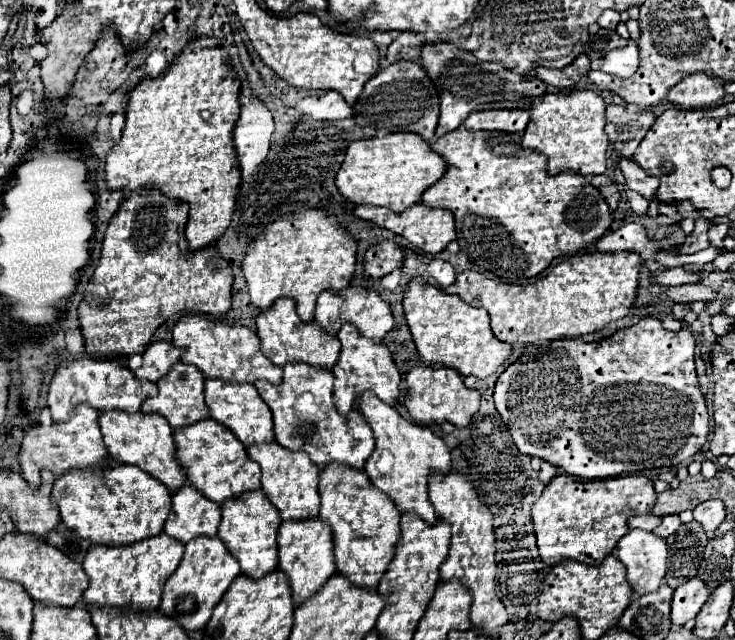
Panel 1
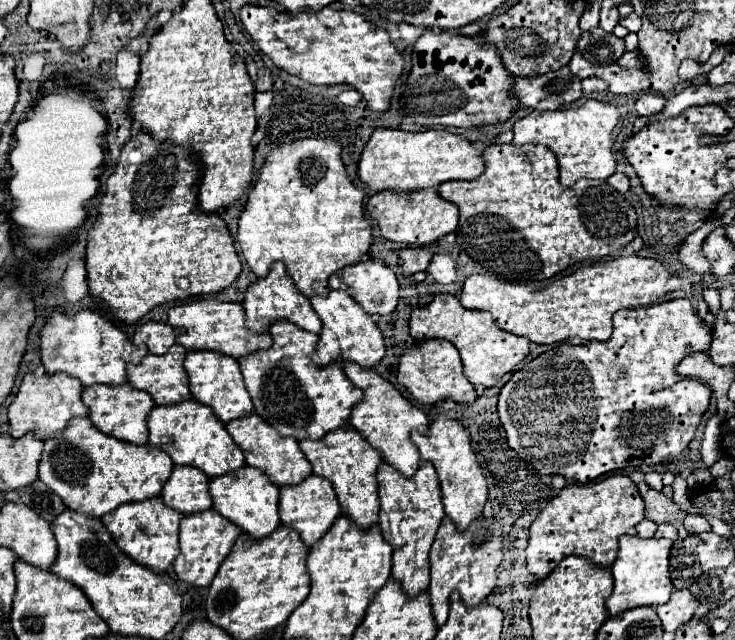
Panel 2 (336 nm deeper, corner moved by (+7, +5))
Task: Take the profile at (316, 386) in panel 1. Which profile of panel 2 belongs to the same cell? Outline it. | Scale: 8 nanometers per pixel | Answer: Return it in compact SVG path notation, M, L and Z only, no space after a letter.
M290 322L272 324L270 334L274 338L272 348L238 360L246 390L254 402L254 412L282 436L290 436L298 442L322 440L330 430L344 428L350 420L352 406L362 400L362 390L356 388L336 364L326 368L312 364L310 356L318 346L316 334L302 332Z

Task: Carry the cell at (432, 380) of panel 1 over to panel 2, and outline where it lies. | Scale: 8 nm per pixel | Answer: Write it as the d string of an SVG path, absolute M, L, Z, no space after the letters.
M426 340L420 346L410 348L400 356L398 384L404 386L414 400L420 404L436 404L440 400L452 398L456 404L470 406L476 402L476 390L462 374L462 362L456 346L446 340Z

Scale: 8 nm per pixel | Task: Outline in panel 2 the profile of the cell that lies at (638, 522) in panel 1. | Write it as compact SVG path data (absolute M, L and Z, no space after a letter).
M642 520L638 526L636 526L636 532L638 532L638 536L640 538L652 538L654 536L654 532L656 532L656 528L658 528L658 524L656 522L652 522L652 520Z

